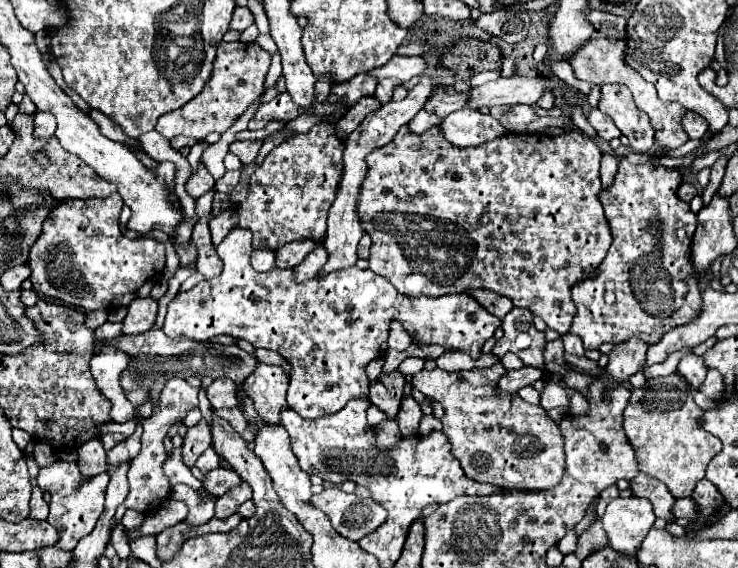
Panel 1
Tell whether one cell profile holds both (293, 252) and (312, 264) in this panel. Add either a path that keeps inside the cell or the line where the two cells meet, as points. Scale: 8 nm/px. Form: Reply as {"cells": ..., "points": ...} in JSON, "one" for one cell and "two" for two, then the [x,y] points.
{"cells":"two","points":[[293,269],[294,267],[296,267],[296,265],[299,265],[306,258],[306,255],[308,255],[310,251],[313,251],[317,247],[317,244]]}

